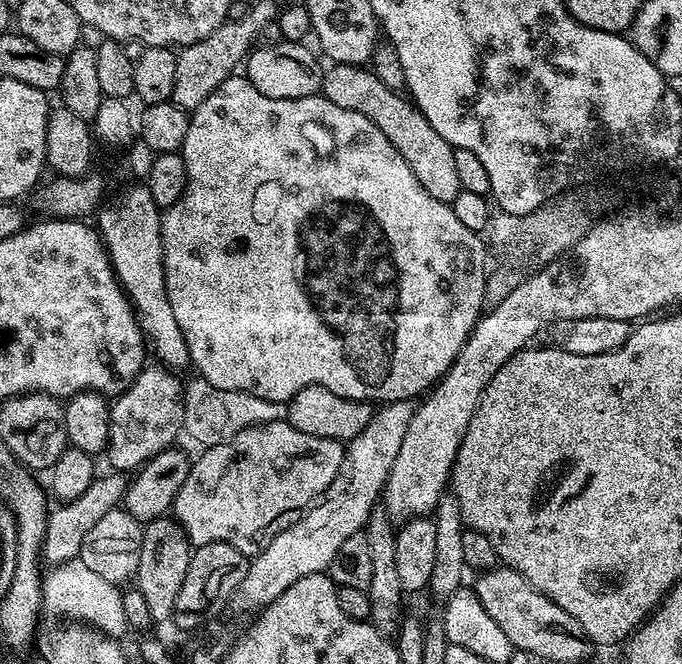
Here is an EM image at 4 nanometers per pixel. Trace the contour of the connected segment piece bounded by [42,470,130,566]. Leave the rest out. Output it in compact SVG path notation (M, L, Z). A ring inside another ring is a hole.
M108 470L97 475L94 482L82 494L73 500L65 500L57 503L48 513L46 522L46 538L44 539L44 550L42 560L45 565L55 566L58 564L69 564L71 560L79 557L82 550L82 542L86 542L86 534L90 534L93 528L109 510L117 507L124 499L124 493L128 491L129 477L123 472Z

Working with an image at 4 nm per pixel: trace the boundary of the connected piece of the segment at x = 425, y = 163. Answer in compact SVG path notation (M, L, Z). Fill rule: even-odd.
M354 64L325 67L322 95L334 102L334 106L342 106L342 110L354 110L370 118L370 122L374 122L374 126L378 126L378 130L390 138L390 146L394 146L394 150L406 158L406 166L414 170L414 178L418 178L418 182L422 182L423 188L438 198L438 202L452 205L454 198L458 198L462 189L454 163L456 149L446 142L446 138L442 138L442 134L438 134L438 130L434 130L434 126L430 126L430 122L426 122L424 115L407 95L390 90L390 86L385 86L367 67Z

